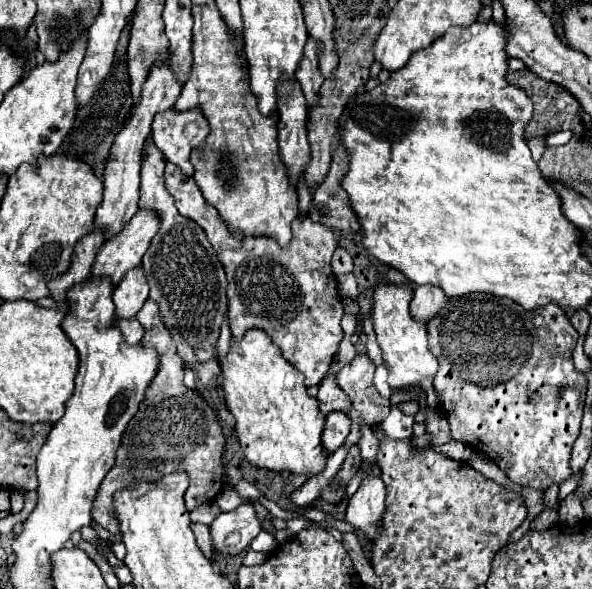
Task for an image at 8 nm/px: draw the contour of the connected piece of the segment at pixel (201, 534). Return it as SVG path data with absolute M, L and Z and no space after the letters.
M192 523L192 531L196 535L196 545L210 559L212 557L212 551L210 551L210 529L206 525L202 525L202 523Z

